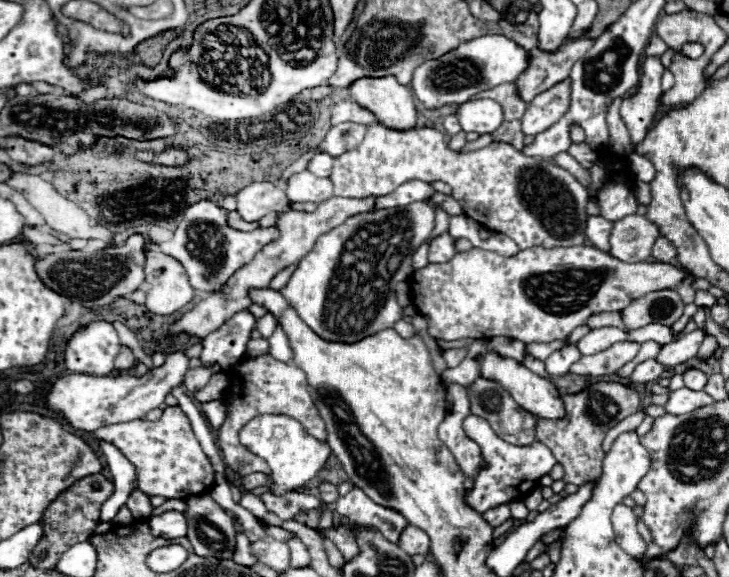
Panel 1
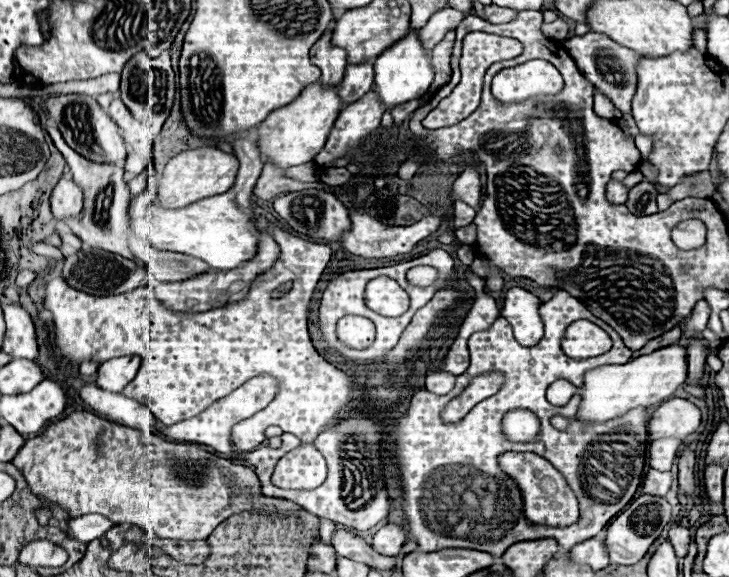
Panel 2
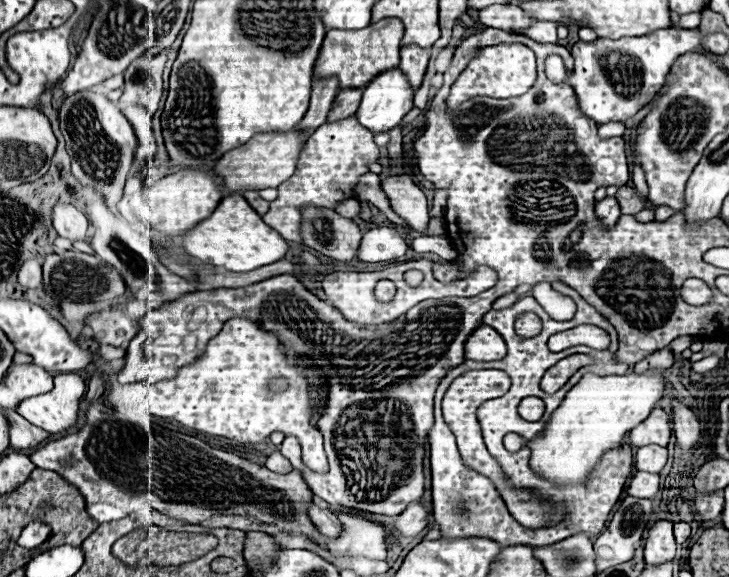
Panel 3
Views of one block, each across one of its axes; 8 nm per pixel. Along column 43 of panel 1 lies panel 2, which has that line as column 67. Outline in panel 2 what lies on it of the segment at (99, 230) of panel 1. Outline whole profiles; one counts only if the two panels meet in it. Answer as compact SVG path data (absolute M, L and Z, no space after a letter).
M62 178L50 196L50 206L54 218L64 218L64 216L76 216L82 208L82 188L74 180Z

